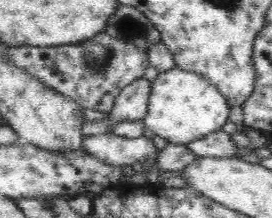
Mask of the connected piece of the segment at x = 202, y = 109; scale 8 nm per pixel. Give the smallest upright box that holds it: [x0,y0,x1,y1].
[144,66,230,144]

